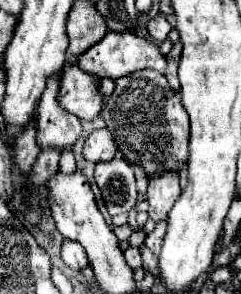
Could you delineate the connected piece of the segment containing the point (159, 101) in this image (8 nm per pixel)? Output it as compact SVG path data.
M146 69L130 73L130 77L120 77L100 117L112 131L122 159L132 167L140 165L146 171L146 177L154 177L156 173L166 171L178 173L182 167L186 167L190 121L180 103L180 93L170 89L164 75Z

